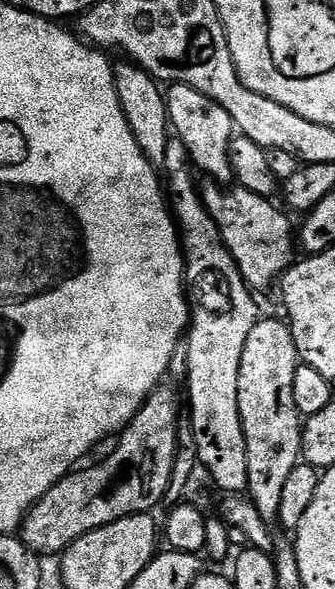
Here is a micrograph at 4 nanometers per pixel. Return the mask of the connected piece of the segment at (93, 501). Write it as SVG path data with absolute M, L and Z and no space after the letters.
M162 384L158 389L146 395L134 419L126 425L125 430L121 431L119 438L122 439L119 440L118 447L107 456L103 466L90 466L87 470L79 469L77 472L67 474L55 486L48 488L48 492L44 492L42 499L28 511L20 527L20 537L23 544L33 554L61 555L62 551L67 550L73 542L80 540L80 536L96 528L104 528L104 524L124 520L124 516L149 514L155 509L153 506L163 505L169 481L172 480L173 462L176 460L180 417L178 398L169 389L174 391L169 385Z

